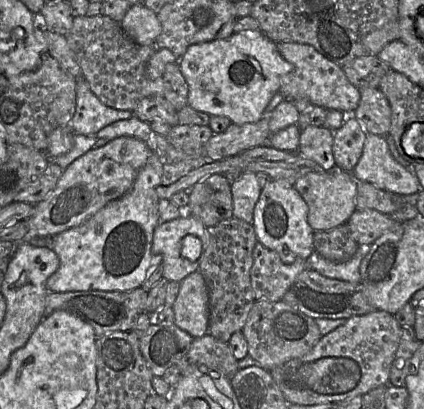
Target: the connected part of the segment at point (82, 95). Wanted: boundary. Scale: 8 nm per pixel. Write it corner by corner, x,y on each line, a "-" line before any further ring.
83,76
76,79
76,109
69,127
74,134
95,136
102,128
132,117
129,110
117,110
102,104

